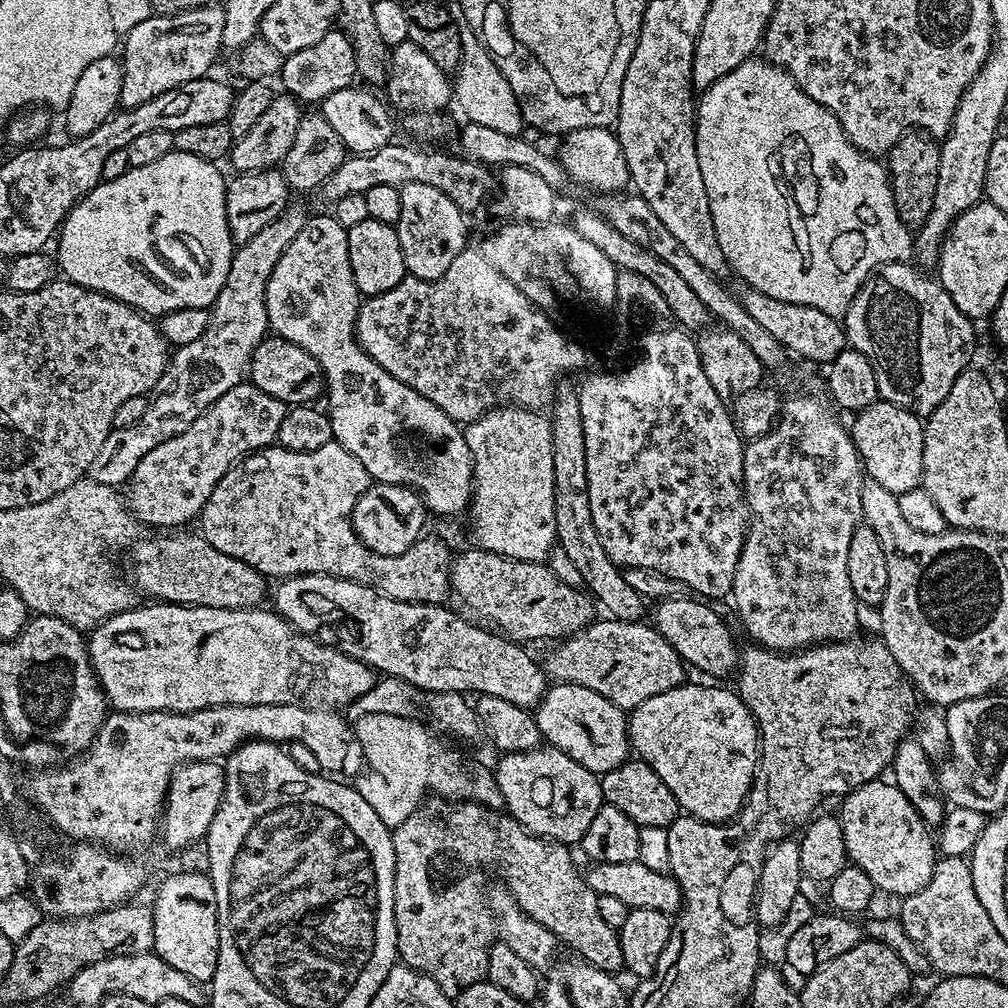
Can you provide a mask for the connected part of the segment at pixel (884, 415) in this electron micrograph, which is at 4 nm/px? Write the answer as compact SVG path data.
M877 399L875 404L855 413L853 420L856 421L850 424L850 435L867 479L879 482L886 490L897 494L921 487L924 479L924 424L921 417L889 400Z

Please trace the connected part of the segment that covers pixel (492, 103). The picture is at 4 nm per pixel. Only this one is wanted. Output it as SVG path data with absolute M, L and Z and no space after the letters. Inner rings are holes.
M461 23L459 37L462 41L462 58L454 76L454 100L458 102L464 118L499 132L519 135L525 127L521 108L492 53L481 44L479 36L468 24Z

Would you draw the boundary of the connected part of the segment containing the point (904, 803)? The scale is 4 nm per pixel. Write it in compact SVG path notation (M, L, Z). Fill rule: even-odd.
M877 778L863 784L843 797L838 811L848 859L866 870L870 880L881 893L889 892L895 898L918 894L934 874L938 859L938 844L929 825L910 806L910 798L896 788L895 783Z

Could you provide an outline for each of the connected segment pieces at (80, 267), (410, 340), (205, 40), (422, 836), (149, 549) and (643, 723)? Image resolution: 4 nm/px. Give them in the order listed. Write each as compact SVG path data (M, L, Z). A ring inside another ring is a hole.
M173 151L166 154L166 158L158 158L158 162L150 162L150 166L138 166L129 168L120 178L113 181L105 180L97 184L94 190L90 190L68 212L68 217L58 229L58 241L60 245L54 251L54 259L62 273L63 279L71 280L73 284L89 288L95 292L101 292L107 296L113 296L115 300L121 300L141 314L147 314L152 318L165 316L168 312L182 310L183 308L207 308L211 309L212 303L218 298L222 286L226 282L226 274L230 274L230 262L234 251L234 241L230 234L230 226L226 222L226 176L219 172L217 165L206 158L198 158L194 154Z
M469 246L462 250L462 254L458 254L458 258L454 258L450 270L446 270L446 274L442 278L437 280L420 280L417 276L405 275L404 280L398 282L398 286L394 286L377 296L367 297L361 303L359 314L356 315L356 340L359 342L361 350L366 354L370 354L370 358L374 358L374 362L378 362L378 366L382 366L382 370L394 374L394 378L398 378L398 382L418 390L418 394L422 394L430 402L437 404L451 420L467 426L472 421L477 420L482 414L486 414L495 408L515 406L517 408L531 408L533 410L547 409L555 401L556 389L562 380L560 372L572 372L575 368L580 368L583 365L586 356L564 356L564 354L570 354L572 350L564 348L564 340L560 338L562 334L556 334L548 326L553 317L549 313L544 312L547 311L541 305L535 304L496 265L495 259L491 255L485 254L483 256L475 246Z
M210 2L198 10L186 10L186 14L173 16L148 16L146 22L138 22L134 30L126 33L122 40L122 94L120 108L142 106L166 90L182 86L182 82L203 80L209 75L216 55L222 52L222 26L224 6Z
M460 802L450 807L445 814L444 820L440 816L423 816L423 811L417 810L412 816L402 822L392 832L392 845L394 846L394 858L396 859L396 881L394 882L394 918L396 919L396 950L399 959L407 964L409 968L416 968L419 972L425 972L430 979L438 982L438 986L446 995L453 998L465 992L470 986L481 983L488 975L488 959L493 944L498 940L498 929L492 919L492 914L488 910L486 903L486 883L484 884L484 871L487 868L497 868L500 871L499 879L512 892L512 897L518 902L518 906L534 922L546 926L561 945L573 948L575 955L586 964L592 964L598 970L619 973L624 968L622 958L622 946L620 945L619 931L612 929L605 922L602 922L601 913L598 910L598 896L594 890L590 890L587 879L576 869L576 864L572 861L569 845L557 844L554 840L545 840L543 836L533 836L517 820L500 810L485 808L484 805L475 802Z
M168 530L163 534L152 534L149 540L137 539L131 545L132 577L131 583L140 588L156 602L166 604L193 604L194 606L210 606L211 608L258 608L265 603L264 595L269 595L269 581L254 566L246 566L238 558L230 558L230 554L222 554L222 550L214 550L210 542L199 531Z
M685 682L666 694L646 698L642 706L631 709L628 716L628 743L639 759L647 762L670 786L670 794L681 809L706 824L722 824L740 815L740 807L748 797L756 773L760 750L760 730L752 711L742 702L740 693L728 688L711 688L708 684Z

